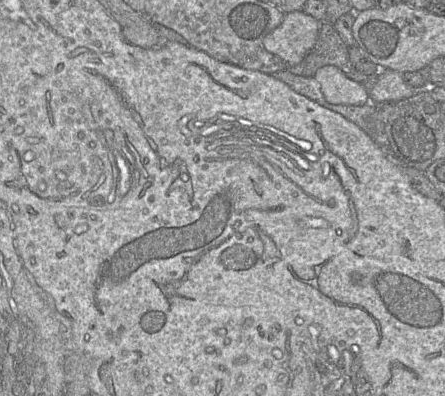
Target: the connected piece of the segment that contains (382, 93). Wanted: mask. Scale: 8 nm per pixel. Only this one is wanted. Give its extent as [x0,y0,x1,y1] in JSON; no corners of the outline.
[369,69,427,104]

